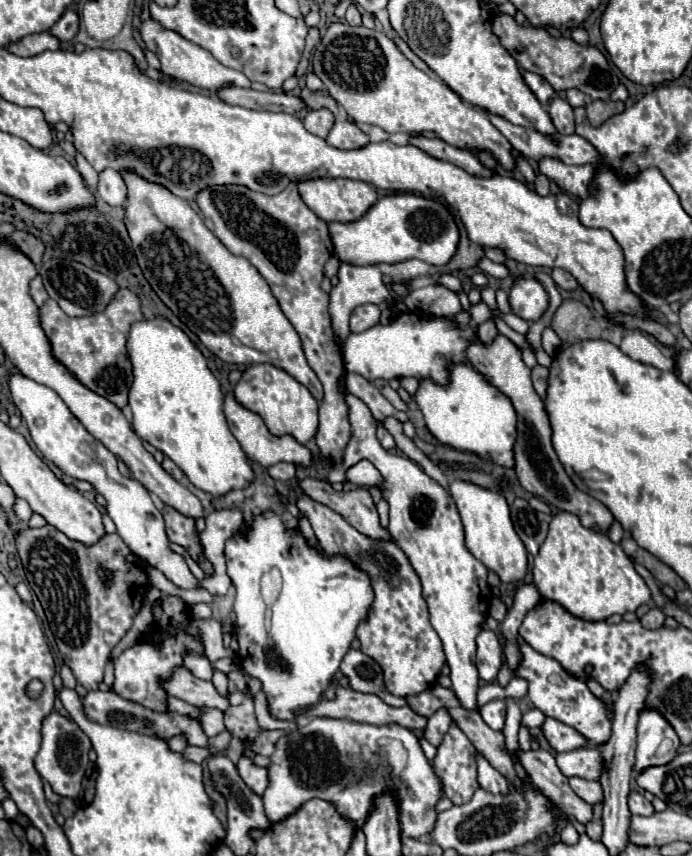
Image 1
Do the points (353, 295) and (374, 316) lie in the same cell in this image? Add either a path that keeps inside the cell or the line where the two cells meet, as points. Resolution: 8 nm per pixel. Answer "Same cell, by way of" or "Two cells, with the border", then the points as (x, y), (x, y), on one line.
Two cells, with the border (351, 333), (349, 327), (349, 319), (351, 313), (358, 306), (361, 306), (365, 303), (376, 303), (377, 305), (381, 306)

